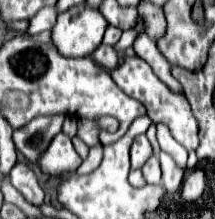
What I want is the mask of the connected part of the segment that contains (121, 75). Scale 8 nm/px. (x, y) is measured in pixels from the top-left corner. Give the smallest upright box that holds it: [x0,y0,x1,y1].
[110,55,198,149]

